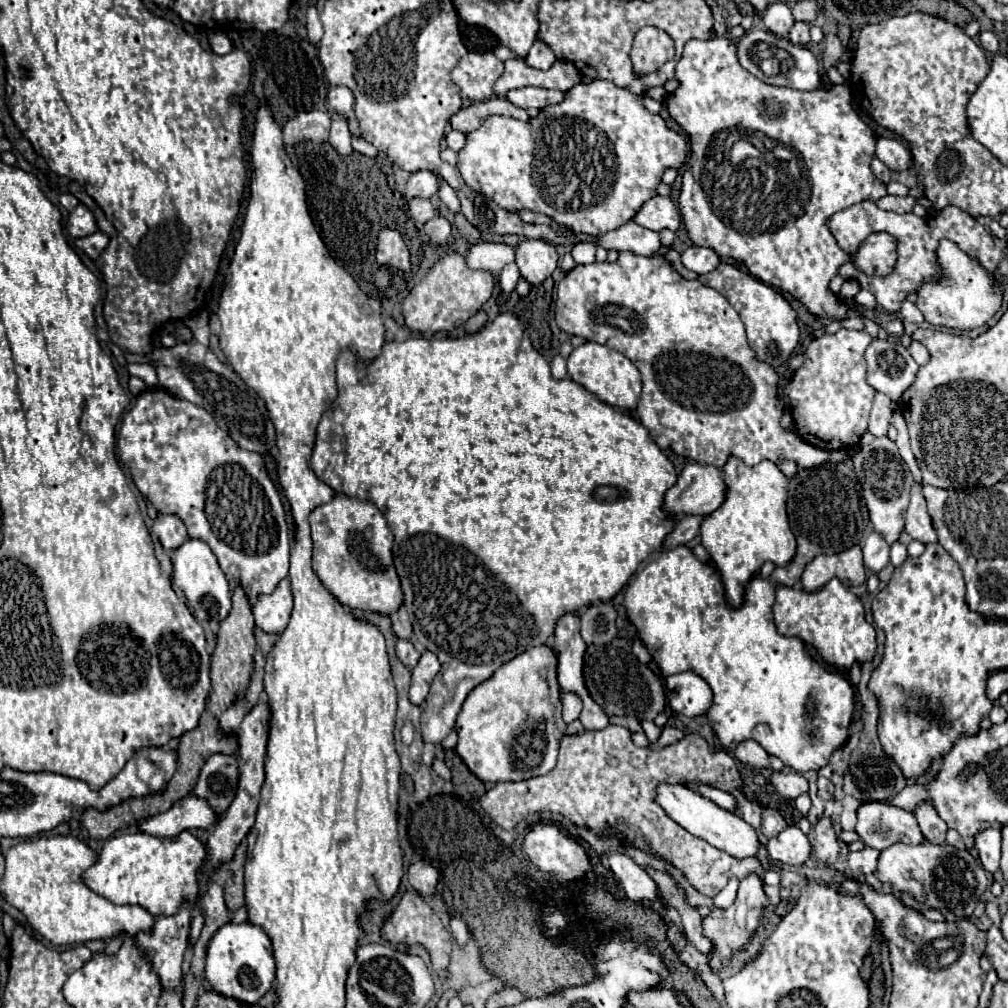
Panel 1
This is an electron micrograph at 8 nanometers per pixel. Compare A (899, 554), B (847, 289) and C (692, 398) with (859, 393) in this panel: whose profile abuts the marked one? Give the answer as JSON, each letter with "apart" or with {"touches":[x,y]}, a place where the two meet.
{"A":"apart","B":"apart","C":{"touches":[809,442]}}

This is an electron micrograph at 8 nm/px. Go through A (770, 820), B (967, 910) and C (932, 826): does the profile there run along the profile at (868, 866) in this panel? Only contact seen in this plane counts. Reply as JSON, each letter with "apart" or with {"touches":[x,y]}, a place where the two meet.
{"A":"apart","B":{"touches":[877,861]},"C":"apart"}

